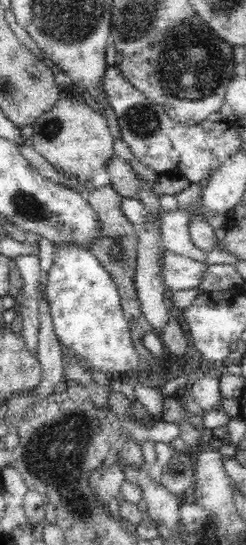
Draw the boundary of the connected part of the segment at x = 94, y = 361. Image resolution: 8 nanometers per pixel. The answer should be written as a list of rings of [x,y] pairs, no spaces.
[[[53,245],[56,247],[53,264],[44,276],[46,299],[50,305],[52,324],[58,339],[75,353],[84,357],[96,371],[104,374],[134,373],[139,369],[139,354],[135,351],[135,342],[131,339],[131,330],[123,311],[121,294],[107,270],[97,257],[84,245]]]

